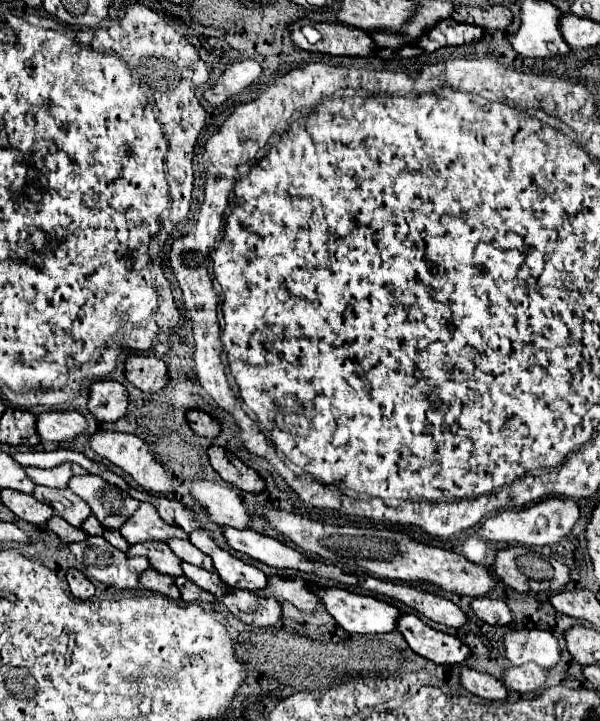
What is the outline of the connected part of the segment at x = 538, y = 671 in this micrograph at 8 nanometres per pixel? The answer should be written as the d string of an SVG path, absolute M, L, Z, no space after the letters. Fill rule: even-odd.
M526 663L522 667L510 667L506 669L506 675L502 677L502 683L518 693L534 693L542 689L542 685L548 679L548 671L540 665Z

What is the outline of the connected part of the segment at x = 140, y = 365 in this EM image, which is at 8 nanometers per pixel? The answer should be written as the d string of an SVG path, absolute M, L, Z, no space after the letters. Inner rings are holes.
M130 355L126 359L126 377L144 393L158 393L170 381L166 363L154 355Z

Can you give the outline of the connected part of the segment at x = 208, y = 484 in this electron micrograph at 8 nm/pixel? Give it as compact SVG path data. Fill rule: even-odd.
M196 481L190 489L194 499L204 505L204 509L212 515L218 525L246 529L250 527L254 515L248 511L236 489L228 485L218 485L212 481Z

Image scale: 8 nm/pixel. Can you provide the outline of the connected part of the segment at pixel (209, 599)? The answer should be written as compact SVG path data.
M178 577L176 579L176 587L180 589L182 593L182 599L186 603L192 603L192 601L206 601L206 603L214 603L216 597L212 593L206 593L202 589L198 589L198 585L194 585L188 577Z

